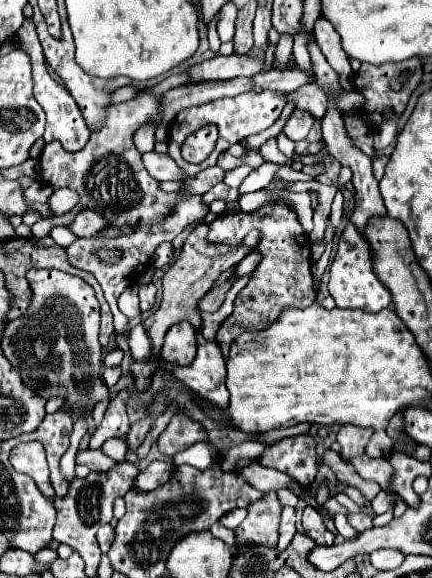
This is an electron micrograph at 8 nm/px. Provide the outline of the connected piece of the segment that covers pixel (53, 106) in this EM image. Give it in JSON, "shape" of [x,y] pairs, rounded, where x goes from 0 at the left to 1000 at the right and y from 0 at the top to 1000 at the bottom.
{"shape":[[[60,35],[46,48],[46,55],[37,59],[46,76],[51,76],[51,87],[69,97],[69,107],[74,107],[74,135],[79,135],[79,166],[88,173],[88,180],[102,187],[106,194],[106,228],[102,228],[102,246],[120,246],[120,242],[134,242],[148,260],[157,263],[181,263],[199,253],[204,239],[208,239],[208,228],[194,215],[194,204],[185,201],[167,166],[157,163],[157,156],[148,149],[139,149],[106,121],[106,111],[102,111],[102,93],[97,93],[97,83],[93,83],[93,73],[88,73],[88,62],[83,62],[83,48],[74,42],[74,35]]]}

